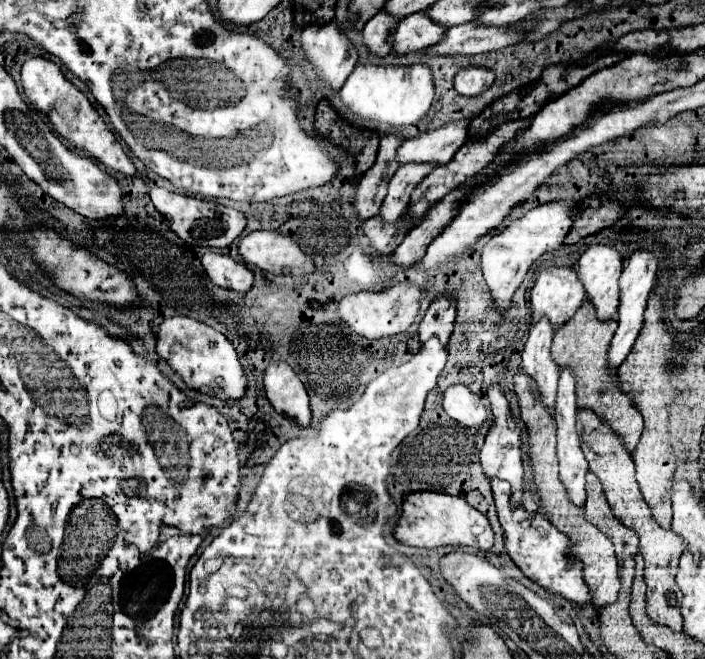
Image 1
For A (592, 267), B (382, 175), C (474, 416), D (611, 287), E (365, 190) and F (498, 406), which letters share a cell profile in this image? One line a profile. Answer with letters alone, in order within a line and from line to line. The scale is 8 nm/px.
A D
B E
C
F

